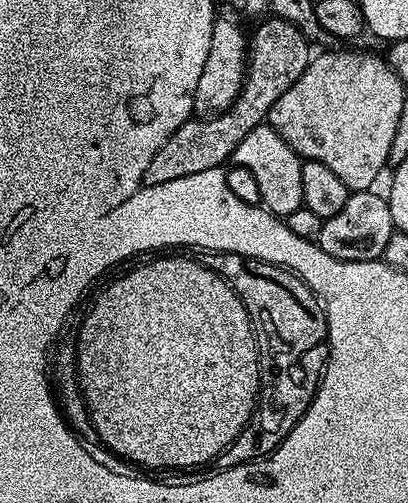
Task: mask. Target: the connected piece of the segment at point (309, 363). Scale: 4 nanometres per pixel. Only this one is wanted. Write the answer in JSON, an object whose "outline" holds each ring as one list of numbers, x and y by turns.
{"outline":[[220,250,202,251,201,261,204,266,220,274,245,304,245,308,251,314,251,324,259,351,259,396,251,421,235,437,235,443,217,455,213,463,215,470,228,470,273,453,283,443,285,436,289,436,289,432,293,432,293,428,305,416,309,404,315,398,315,390,323,376,323,367,327,364,327,315,322,301,316,298,312,290,292,270,286,270,284,266,274,266,256,258]]}

